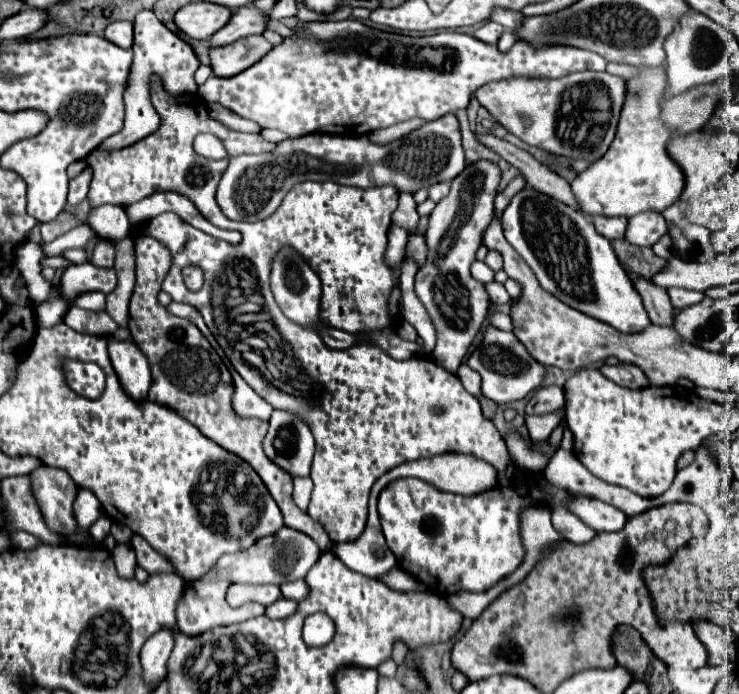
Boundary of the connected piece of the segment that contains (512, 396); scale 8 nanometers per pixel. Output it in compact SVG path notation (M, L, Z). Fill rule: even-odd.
M495 326L487 328L481 346L477 346L475 352L469 356L467 366L481 374L481 378L483 378L483 384L481 384L483 394L489 400L499 402L499 404L525 398L529 392L541 388L543 380L547 376L547 368L543 364L539 364L537 360L533 360L533 356L517 340L517 336L513 332L503 332L503 330L495 328Z

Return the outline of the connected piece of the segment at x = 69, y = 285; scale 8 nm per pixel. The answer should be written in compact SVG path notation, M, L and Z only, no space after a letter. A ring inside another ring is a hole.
M91 262L71 264L61 280L61 296L71 302L81 292L99 290L103 294L113 292L117 286L117 272L113 268L99 268Z

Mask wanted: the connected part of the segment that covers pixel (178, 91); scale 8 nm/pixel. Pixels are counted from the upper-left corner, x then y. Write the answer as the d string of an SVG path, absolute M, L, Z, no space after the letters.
M143 8L135 16L135 40L131 50L133 50L133 72L129 74L129 88L125 88L125 126L121 132L101 142L101 148L113 150L113 148L135 144L159 128L159 116L151 104L151 76L159 76L163 82L163 88L171 96L197 92L197 84L193 80L193 74L199 68L197 56L193 54L187 42L183 42L179 36L167 30L163 22L157 20L151 8Z

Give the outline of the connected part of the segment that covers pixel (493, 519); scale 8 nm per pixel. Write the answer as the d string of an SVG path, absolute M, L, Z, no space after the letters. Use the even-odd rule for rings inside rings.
M532 476L521 478L521 484L498 483L497 488L485 490L475 496L459 496L451 492L441 492L435 486L419 480L419 478L399 478L387 484L377 502L382 532L385 534L387 546L397 558L399 568L415 576L419 582L423 582L429 590L439 592L443 596L455 594L459 590L471 590L471 592L483 592L497 584L501 578L511 574L521 558L523 558L523 546L519 540L519 516L522 510L531 506L563 507L574 495L561 491L547 481L549 498L543 496L539 488L538 480Z

